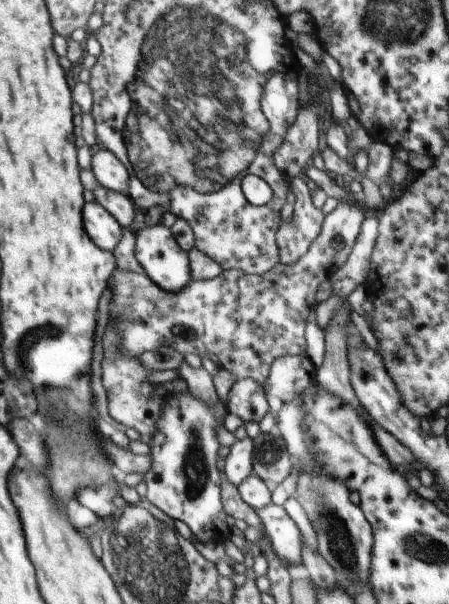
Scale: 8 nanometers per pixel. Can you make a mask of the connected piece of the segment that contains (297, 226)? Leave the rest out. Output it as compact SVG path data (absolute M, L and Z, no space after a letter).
M300 177L288 180L291 190L296 195L292 216L280 222L276 234L278 255L284 265L296 263L319 236L326 215L313 205L313 193L307 188L308 183Z

